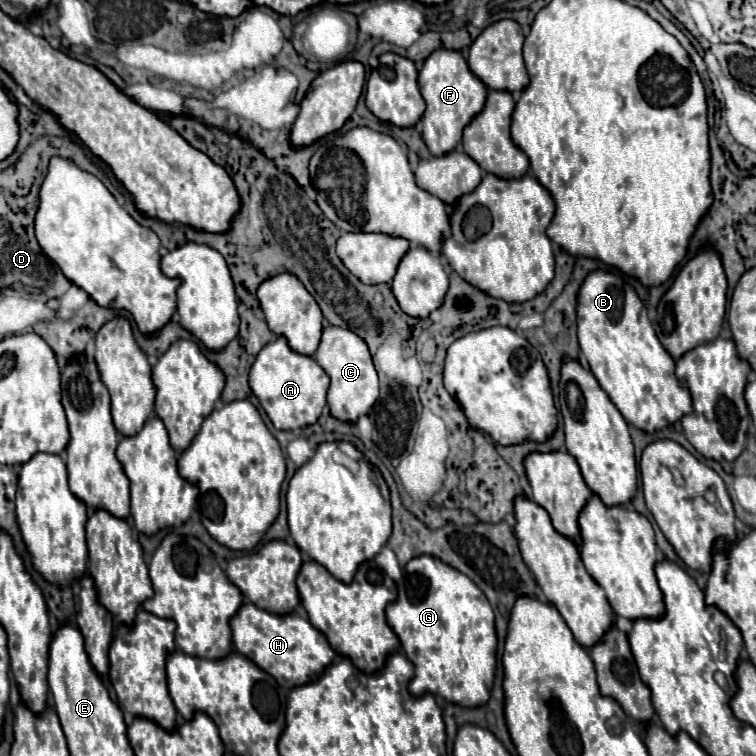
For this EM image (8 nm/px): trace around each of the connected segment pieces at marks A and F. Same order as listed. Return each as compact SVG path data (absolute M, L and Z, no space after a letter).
M276 336L276 340L260 350L250 372L250 388L278 430L296 430L314 424L326 404L328 386L330 378L322 366L312 356L294 352L284 336Z
M448 48L434 50L424 60L424 66L418 74L418 84L426 100L426 112L422 116L422 138L428 144L432 156L442 156L444 152L450 152L458 146L458 142L462 140L464 126L482 110L488 90L484 82L472 74L464 56L458 50Z

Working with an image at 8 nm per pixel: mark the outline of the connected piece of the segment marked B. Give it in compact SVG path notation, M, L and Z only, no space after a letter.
M604 270L588 272L578 290L576 324L592 374L628 424L654 432L692 412L690 392L674 374L674 358L660 344L644 302L626 278Z

